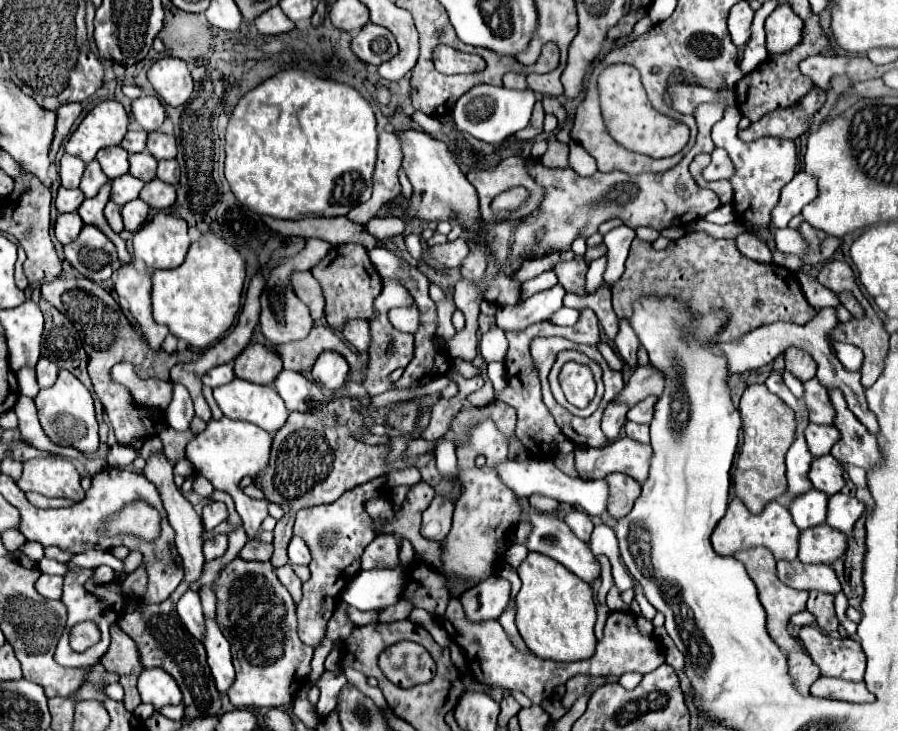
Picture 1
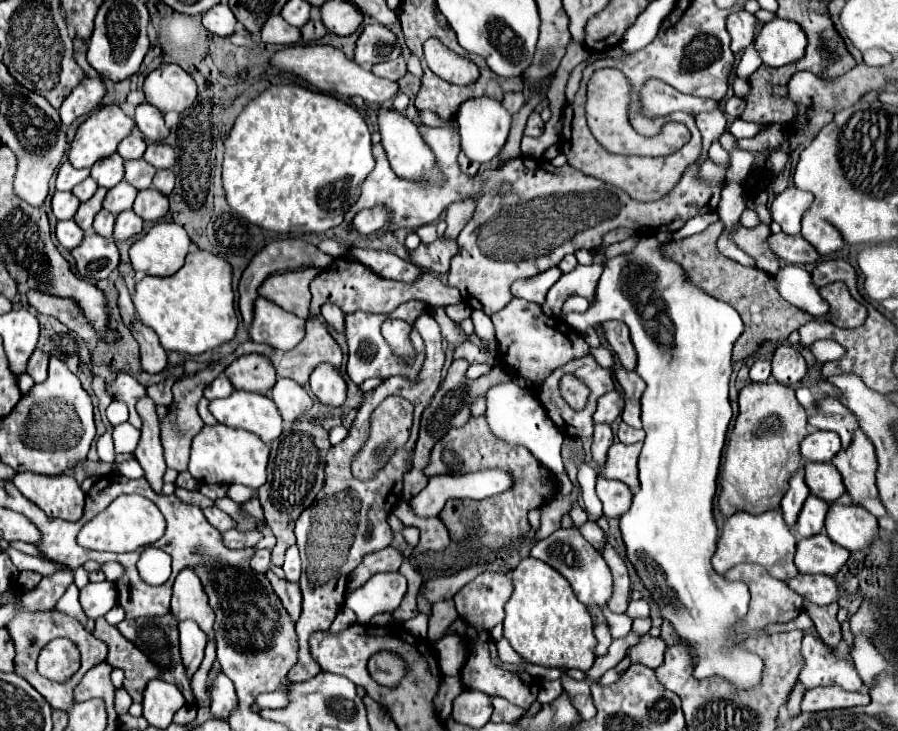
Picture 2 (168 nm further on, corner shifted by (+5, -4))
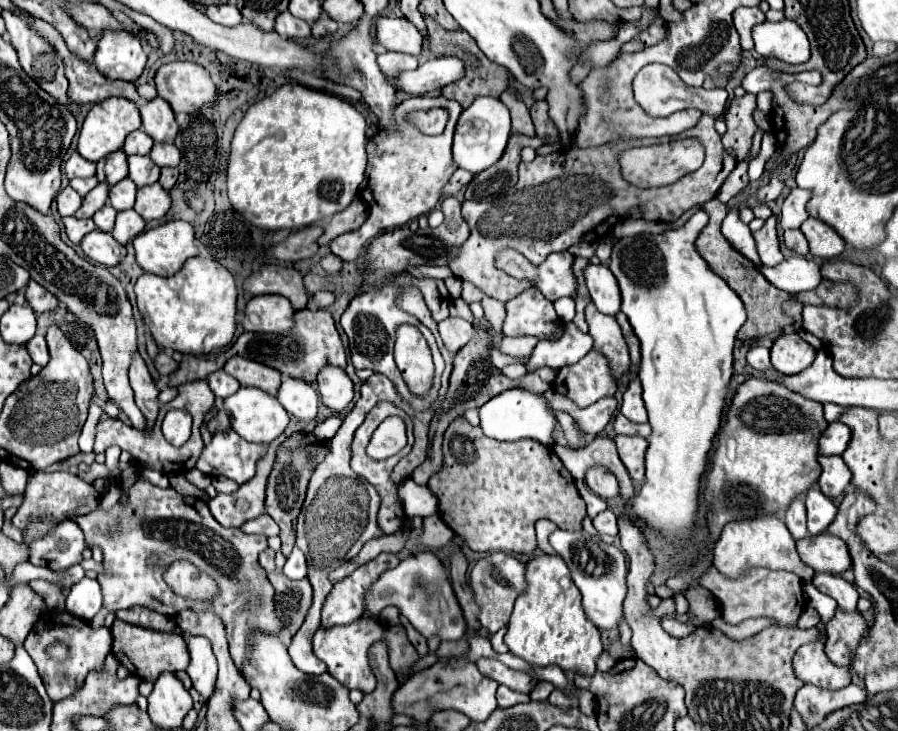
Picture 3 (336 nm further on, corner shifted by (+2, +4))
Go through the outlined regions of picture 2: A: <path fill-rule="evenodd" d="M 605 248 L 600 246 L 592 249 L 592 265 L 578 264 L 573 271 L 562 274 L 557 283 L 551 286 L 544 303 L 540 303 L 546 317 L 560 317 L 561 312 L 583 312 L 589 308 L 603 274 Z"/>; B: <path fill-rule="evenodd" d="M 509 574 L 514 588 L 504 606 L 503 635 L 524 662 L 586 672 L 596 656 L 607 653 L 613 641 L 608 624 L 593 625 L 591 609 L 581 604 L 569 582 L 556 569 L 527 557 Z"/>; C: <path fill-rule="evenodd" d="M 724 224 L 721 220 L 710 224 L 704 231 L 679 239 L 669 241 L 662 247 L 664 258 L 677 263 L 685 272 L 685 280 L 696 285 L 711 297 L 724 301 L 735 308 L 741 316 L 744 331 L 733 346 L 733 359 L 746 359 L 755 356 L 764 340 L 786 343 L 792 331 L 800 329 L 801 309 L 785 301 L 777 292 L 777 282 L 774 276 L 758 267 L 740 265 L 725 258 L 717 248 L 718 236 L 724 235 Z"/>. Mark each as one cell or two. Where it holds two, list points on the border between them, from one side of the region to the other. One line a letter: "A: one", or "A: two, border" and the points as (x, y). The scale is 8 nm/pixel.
A: two, border (589, 302), (581, 295), (572, 294), (562, 304), (562, 311)
B: two, border (594, 626), (592, 633), (596, 644), (593, 652), (596, 655)
C: one

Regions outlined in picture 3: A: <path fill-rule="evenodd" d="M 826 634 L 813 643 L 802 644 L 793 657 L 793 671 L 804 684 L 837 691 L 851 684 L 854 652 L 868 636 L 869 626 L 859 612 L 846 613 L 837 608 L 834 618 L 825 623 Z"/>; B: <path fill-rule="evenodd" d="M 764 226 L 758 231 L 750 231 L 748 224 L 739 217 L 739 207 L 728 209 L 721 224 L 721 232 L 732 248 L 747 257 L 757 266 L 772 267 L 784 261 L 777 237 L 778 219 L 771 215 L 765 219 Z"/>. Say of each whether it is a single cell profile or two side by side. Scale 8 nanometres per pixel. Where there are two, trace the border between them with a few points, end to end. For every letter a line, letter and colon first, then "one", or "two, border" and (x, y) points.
A: two, border (825, 637), (825, 654), (836, 664), (850, 669)
B: two, border (753, 233), (752, 237), (761, 265)

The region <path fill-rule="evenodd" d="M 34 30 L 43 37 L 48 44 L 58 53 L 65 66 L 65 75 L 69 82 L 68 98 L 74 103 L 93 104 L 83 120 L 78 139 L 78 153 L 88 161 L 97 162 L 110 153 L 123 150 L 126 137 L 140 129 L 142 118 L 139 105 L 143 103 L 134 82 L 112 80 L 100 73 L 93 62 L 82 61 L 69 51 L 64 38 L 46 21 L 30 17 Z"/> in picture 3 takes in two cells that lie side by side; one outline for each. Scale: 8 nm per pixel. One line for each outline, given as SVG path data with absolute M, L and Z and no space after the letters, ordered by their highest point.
M30 17L30 20L34 30L36 30L36 32L40 34L40 37L43 37L48 44L52 45L64 63L65 75L69 82L67 94L70 101L77 104L95 104L104 101L104 99L109 99L109 97L124 97L135 101L138 105L143 103L143 99L141 99L140 95L138 95L138 91L136 91L137 87L134 85L134 82L108 79L103 73L100 73L100 71L96 69L93 62L82 61L82 59L79 59L75 54L70 52L66 42L64 42L64 38L54 29L53 25L50 25L40 18Z
M109 97L93 104L85 118L79 134L78 153L93 162L100 161L110 153L123 150L126 137L142 126L139 105L124 97Z

